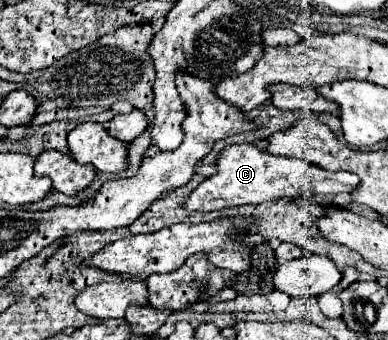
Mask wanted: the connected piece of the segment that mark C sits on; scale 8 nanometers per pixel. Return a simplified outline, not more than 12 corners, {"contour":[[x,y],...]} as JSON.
{"contour":[[254,144],[222,150],[186,210],[336,196],[360,178]]}

